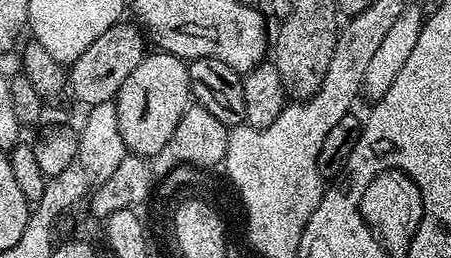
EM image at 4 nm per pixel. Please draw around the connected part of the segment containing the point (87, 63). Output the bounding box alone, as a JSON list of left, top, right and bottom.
[67,19,147,107]

